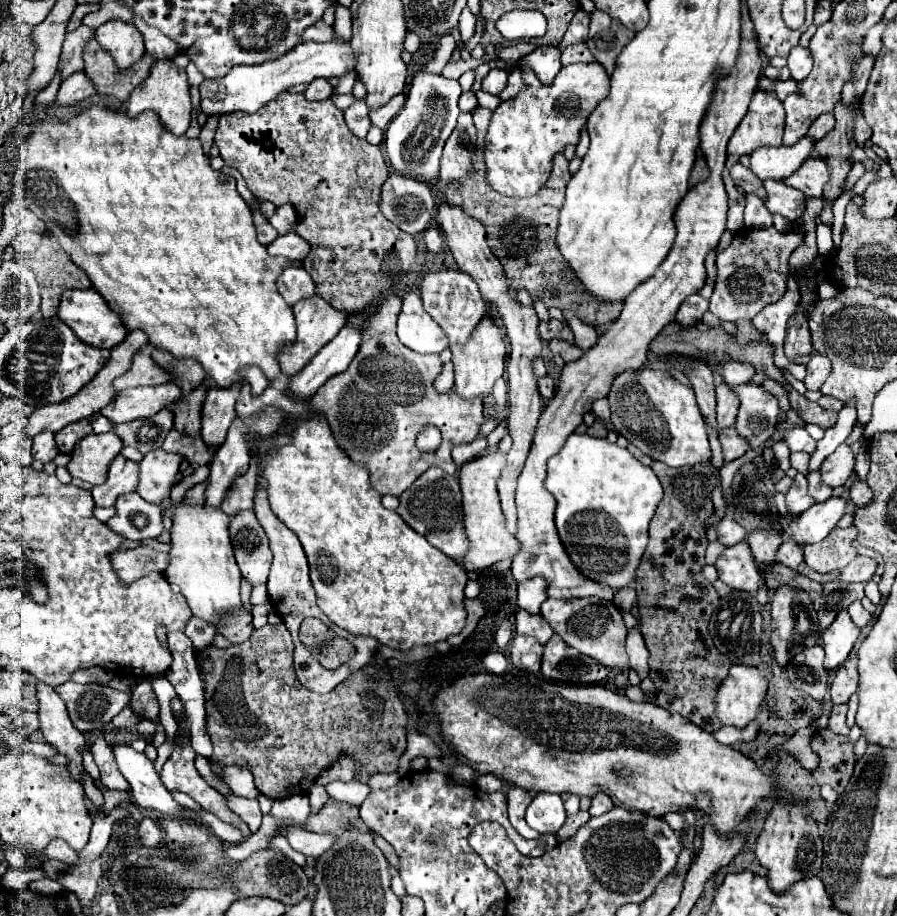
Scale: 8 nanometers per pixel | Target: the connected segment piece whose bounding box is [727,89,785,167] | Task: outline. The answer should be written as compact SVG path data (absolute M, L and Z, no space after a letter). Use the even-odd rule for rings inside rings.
M757 89L749 111L735 129L729 147L727 147L727 167L733 167L741 155L753 153L757 147L771 145L779 147L785 129L785 111L783 103L773 91ZM757 137L757 147L755 147Z

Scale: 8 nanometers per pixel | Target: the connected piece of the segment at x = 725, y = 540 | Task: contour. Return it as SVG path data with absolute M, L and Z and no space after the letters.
M723 517L717 527L717 541L723 543L725 547L731 547L731 545L743 541L745 535L747 535L747 531L739 523L735 523L733 517Z

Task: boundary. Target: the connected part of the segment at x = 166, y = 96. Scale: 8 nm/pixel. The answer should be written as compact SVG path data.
M171 59L157 61L151 67L149 77L139 87L133 89L129 103L127 103L127 115L135 117L135 115L143 113L143 109L155 109L155 113L159 115L165 129L171 131L173 135L185 135L189 121L191 121L191 111L193 111L191 99L189 99L189 83L187 83L185 69L173 65Z

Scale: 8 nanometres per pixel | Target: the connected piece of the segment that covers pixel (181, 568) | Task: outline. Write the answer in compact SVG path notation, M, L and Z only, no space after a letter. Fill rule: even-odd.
M185 501L177 503L171 513L171 551L169 565L163 575L169 583L177 583L181 587L181 593L195 617L219 623L225 611L241 605L241 571L235 563L229 539L229 517L221 509L207 505L189 505Z

